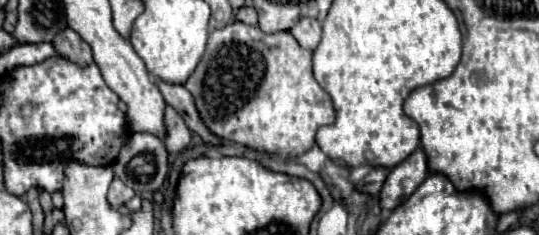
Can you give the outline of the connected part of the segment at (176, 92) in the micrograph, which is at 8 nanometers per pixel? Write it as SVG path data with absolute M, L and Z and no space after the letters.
M157 80L157 86L159 86L159 92L163 92L163 98L169 106L173 106L185 120L185 124L189 126L189 130L197 132L205 142L211 142L211 144L219 144L221 140L217 140L207 128L205 124L201 122L195 106L193 106L193 96L185 90L185 86L173 86L169 82L163 82L163 80Z

